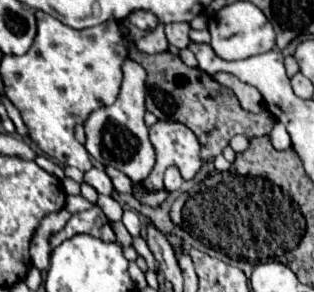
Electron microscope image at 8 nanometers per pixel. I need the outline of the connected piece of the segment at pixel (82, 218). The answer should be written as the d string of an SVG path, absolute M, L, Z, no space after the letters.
M92 206L90 210L72 214L72 218L68 220L68 224L62 228L62 232L58 232L58 234L54 234L50 238L50 246L56 248L64 240L68 240L68 238L72 238L76 234L90 234L90 236L96 236L96 238L100 238L104 242L116 242L112 224L104 216L104 212L100 210L100 206Z

